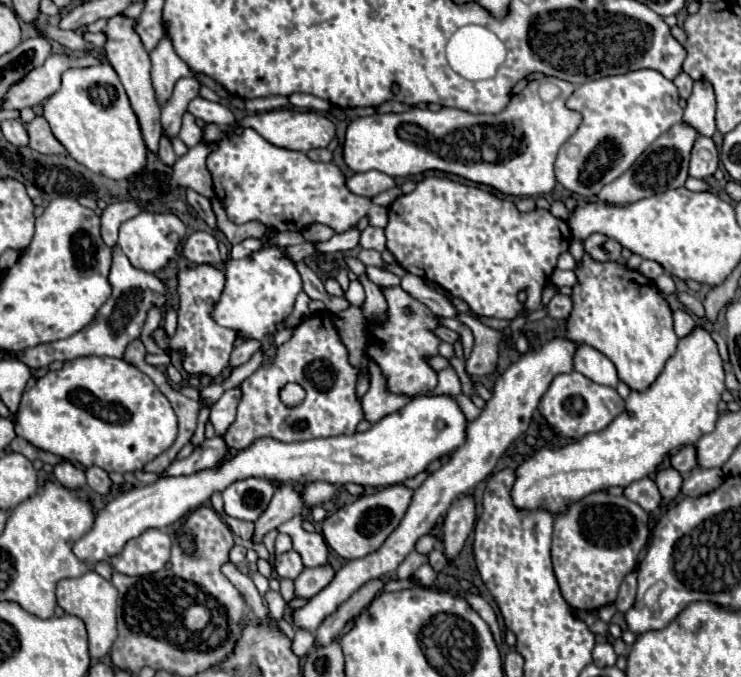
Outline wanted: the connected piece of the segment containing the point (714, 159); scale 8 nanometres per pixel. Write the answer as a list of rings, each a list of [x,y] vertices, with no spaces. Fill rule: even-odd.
[[[698,137],[694,147],[692,147],[692,157],[690,157],[690,177],[696,179],[706,179],[716,171],[718,163],[718,151],[712,139],[708,137]]]

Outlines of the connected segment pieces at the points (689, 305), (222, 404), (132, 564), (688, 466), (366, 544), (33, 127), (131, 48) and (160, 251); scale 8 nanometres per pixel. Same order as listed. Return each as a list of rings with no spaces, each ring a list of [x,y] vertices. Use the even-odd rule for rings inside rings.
[[[678,293],[678,297],[680,297],[680,303],[682,303],[688,311],[696,313],[698,317],[704,317],[704,307],[702,307],[702,303],[700,303],[694,295],[688,295],[688,293]]]
[[[240,387],[224,391],[224,395],[216,401],[216,405],[210,409],[210,423],[216,429],[216,435],[224,435],[226,429],[234,423],[236,419],[236,407],[242,399]]]
[[[148,529],[144,535],[130,539],[122,553],[110,559],[114,571],[124,575],[150,575],[160,569],[170,559],[170,535],[162,529]]]
[[[694,445],[682,447],[682,449],[678,449],[678,451],[674,451],[670,455],[670,467],[676,469],[676,471],[680,471],[680,473],[684,473],[684,475],[690,473],[696,465],[698,465],[698,461],[696,461],[696,449],[694,449]]]
[[[390,485],[374,495],[362,495],[358,501],[340,507],[322,523],[322,537],[342,559],[360,559],[380,549],[386,537],[398,527],[412,501],[412,489],[406,485]]]
[[[34,117],[30,123],[26,123],[26,131],[28,131],[28,145],[40,153],[64,153],[62,143],[52,135],[50,125],[44,117]]]
[[[116,15],[112,19],[108,19],[106,25],[106,35],[108,35],[108,43],[104,45],[106,49],[106,57],[112,63],[112,67],[116,69],[116,73],[120,75],[120,81],[128,93],[128,99],[132,103],[132,109],[138,117],[140,129],[142,129],[142,137],[144,143],[148,147],[148,151],[158,153],[158,143],[162,137],[162,125],[160,125],[160,107],[156,103],[154,97],[154,89],[152,89],[152,81],[150,81],[150,57],[146,53],[146,49],[142,47],[140,37],[134,33],[134,19],[126,19],[122,15]]]
[[[142,213],[120,225],[118,245],[130,259],[130,263],[146,273],[156,273],[164,269],[176,255],[178,245],[186,237],[186,225],[172,213]]]

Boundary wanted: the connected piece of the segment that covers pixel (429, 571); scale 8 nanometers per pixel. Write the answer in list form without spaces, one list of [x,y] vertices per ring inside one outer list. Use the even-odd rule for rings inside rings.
[[[426,563],[426,565],[422,565],[418,571],[414,571],[414,577],[418,577],[422,585],[432,585],[434,579],[436,579],[436,573],[434,573],[434,569]]]

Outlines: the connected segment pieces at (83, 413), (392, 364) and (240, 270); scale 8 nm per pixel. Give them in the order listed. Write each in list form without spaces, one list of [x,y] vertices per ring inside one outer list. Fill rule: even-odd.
[[[90,355],[88,359],[72,359],[72,363],[64,363],[62,369],[58,371],[48,371],[46,377],[38,379],[34,387],[30,387],[28,391],[24,391],[22,395],[22,401],[20,401],[20,407],[16,411],[16,417],[14,417],[14,427],[16,427],[16,435],[26,439],[28,443],[36,445],[38,449],[44,449],[44,451],[50,451],[62,459],[68,459],[68,461],[76,461],[84,467],[102,467],[104,471],[108,473],[134,473],[138,469],[142,469],[148,461],[152,461],[154,457],[158,457],[162,451],[166,451],[174,439],[176,439],[176,433],[178,433],[178,423],[176,423],[176,415],[172,411],[172,405],[168,403],[168,399],[160,393],[160,389],[152,383],[152,379],[148,379],[148,375],[144,375],[142,371],[138,371],[136,367],[132,367],[130,363],[126,363],[124,359],[96,359],[96,355]]]
[[[400,285],[380,287],[380,291],[386,297],[388,311],[384,321],[368,323],[366,355],[380,367],[382,375],[386,377],[386,389],[390,393],[418,397],[418,395],[424,395],[426,391],[434,391],[438,385],[438,373],[430,367],[428,359],[432,355],[438,355],[438,345],[442,343],[440,337],[436,337],[434,333],[436,327],[440,327],[438,315],[428,311],[424,303],[412,299],[412,295],[408,295]],[[406,307],[412,309],[412,315],[404,313]]]
[[[268,247],[238,261],[228,259],[222,271],[226,285],[210,313],[212,319],[222,327],[234,329],[244,339],[258,339],[262,343],[264,359],[274,357],[276,345],[272,339],[286,325],[286,319],[294,309],[294,299],[302,291],[302,277],[294,261],[284,251]]]

